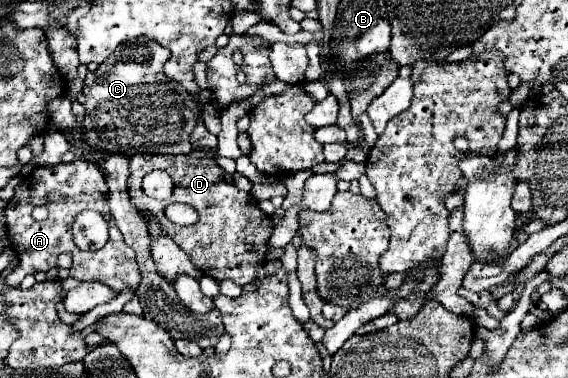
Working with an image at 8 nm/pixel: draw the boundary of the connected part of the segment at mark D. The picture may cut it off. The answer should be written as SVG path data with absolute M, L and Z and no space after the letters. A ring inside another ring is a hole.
M137 153L129 159L130 176L127 181L128 193L132 204L139 213L153 213L161 227L175 239L175 243L189 255L189 259L199 267L207 277L215 281L231 279L237 285L247 285L257 277L257 265L267 253L267 239L273 231L271 219L257 207L257 201L251 193L239 191L235 185L225 181L225 171L209 157L191 157L191 155L151 155ZM153 169L163 169L171 175L175 187L171 203L185 203L199 211L199 221L189 227L171 223L165 217L167 201L155 201L145 195L142 180L145 173Z

